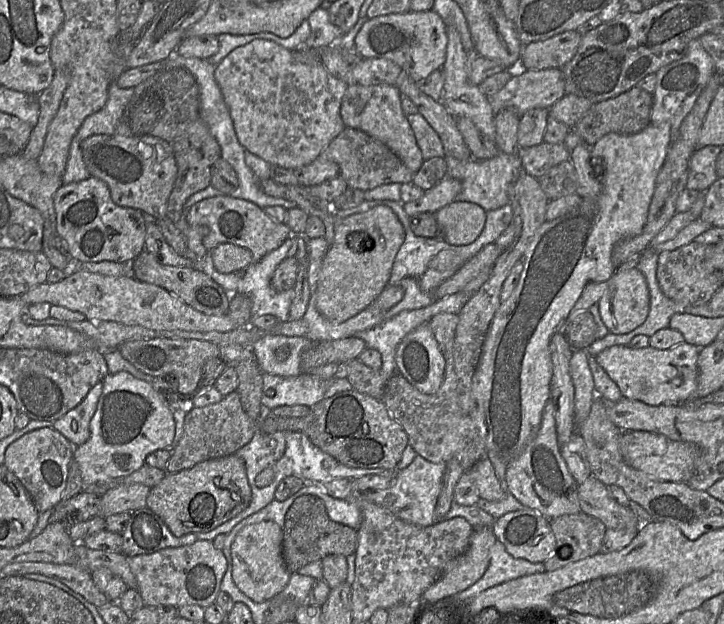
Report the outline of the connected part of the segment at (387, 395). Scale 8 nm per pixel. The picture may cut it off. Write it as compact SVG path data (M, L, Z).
M439 313L427 323L445 359L444 379L438 391L434 394L422 393L403 376L395 373L386 383L382 400L391 416L407 433L408 444L419 456L432 463L447 463L456 458L463 469L469 471L485 457L486 448L472 418L461 410L458 400L453 358L457 323L458 314L455 313Z

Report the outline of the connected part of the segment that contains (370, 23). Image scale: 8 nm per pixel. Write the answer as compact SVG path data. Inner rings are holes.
M434 11L395 13L368 19L355 37L360 58L386 58L399 65L414 80L441 69L446 59L447 26Z

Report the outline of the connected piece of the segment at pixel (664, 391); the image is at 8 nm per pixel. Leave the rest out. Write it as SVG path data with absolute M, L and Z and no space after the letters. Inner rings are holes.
M683 342L668 350L612 346L595 356L597 363L618 386L622 397L650 406L682 405L693 400L697 389L699 350Z

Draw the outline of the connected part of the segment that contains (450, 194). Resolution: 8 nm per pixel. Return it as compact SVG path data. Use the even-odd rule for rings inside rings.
M445 176L431 189L414 201L403 203L405 212L409 216L419 213L436 213L442 207L456 200L462 185L458 179Z

